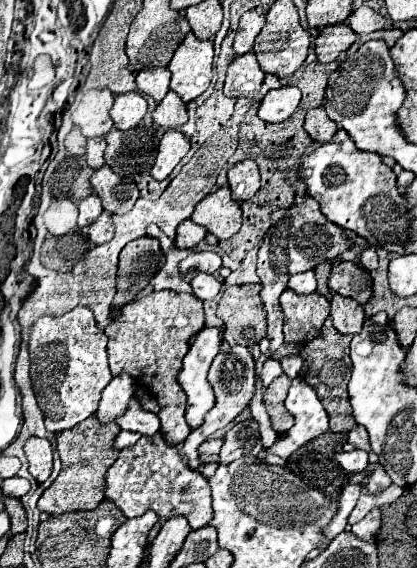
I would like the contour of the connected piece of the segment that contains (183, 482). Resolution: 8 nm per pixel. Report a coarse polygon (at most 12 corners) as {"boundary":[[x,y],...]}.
{"boundary":[[162,434],[108,468],[104,498],[126,518],[212,520],[208,480]]}

